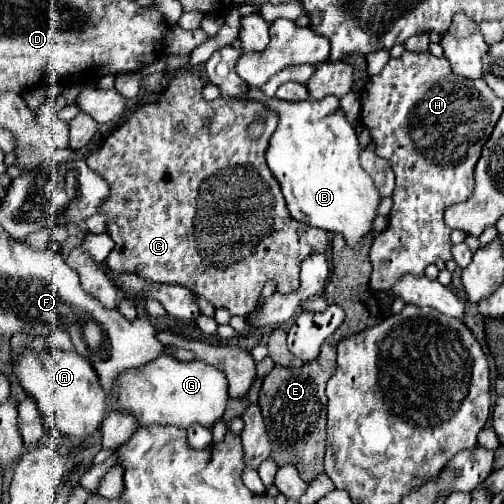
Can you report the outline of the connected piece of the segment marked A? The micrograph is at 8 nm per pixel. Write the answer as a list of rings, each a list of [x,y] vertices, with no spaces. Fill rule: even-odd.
[[[26,349],[14,361],[14,373],[24,391],[36,401],[46,429],[70,439],[88,437],[100,429],[106,417],[106,391],[86,357],[80,357],[76,351],[42,351],[36,355]]]

